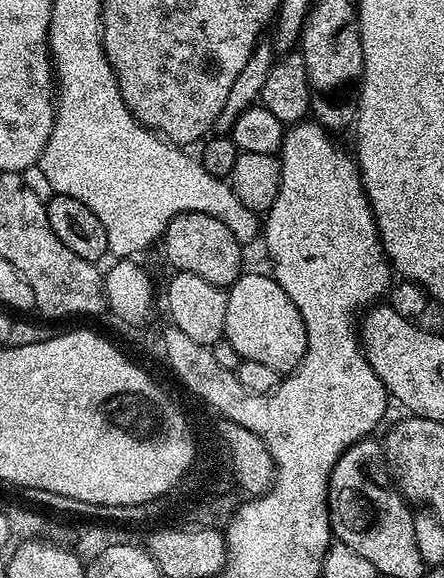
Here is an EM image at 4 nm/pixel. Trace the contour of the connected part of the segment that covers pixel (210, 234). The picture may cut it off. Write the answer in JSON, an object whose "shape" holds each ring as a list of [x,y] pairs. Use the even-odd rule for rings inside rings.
{"shape":[[[179,213],[172,217],[161,238],[163,253],[172,265],[172,270],[181,273],[201,275],[205,283],[213,283],[219,289],[226,290],[244,272],[244,246],[221,223],[221,219],[213,219],[213,215],[204,213]]]}

